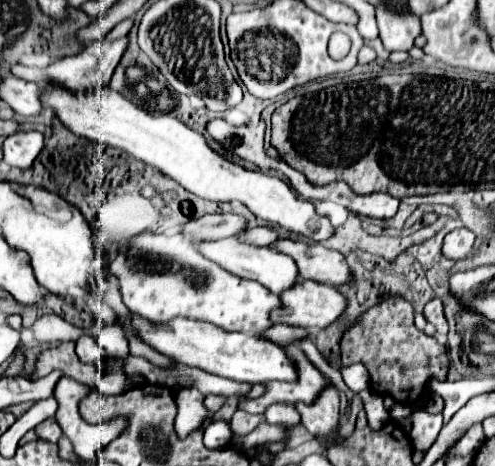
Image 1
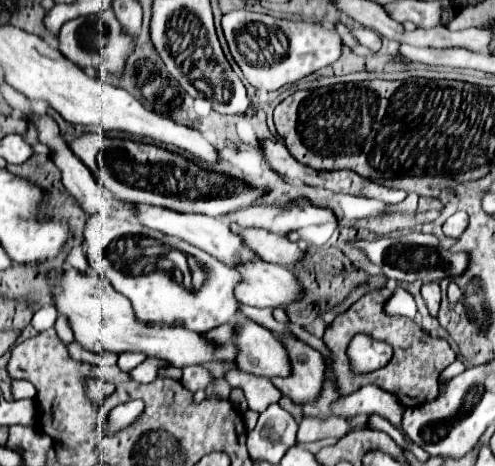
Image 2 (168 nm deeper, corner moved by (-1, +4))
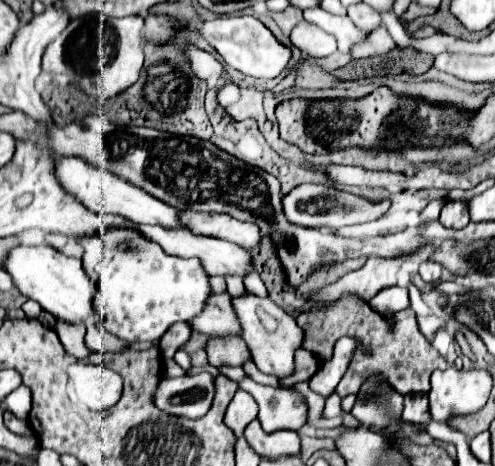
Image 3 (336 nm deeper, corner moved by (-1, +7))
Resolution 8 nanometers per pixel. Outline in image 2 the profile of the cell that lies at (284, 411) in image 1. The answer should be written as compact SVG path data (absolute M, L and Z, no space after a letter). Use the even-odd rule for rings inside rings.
M237 367L231 369L225 379L231 383L231 387L241 387L245 391L249 409L253 411L265 411L271 403L279 403L279 399L283 397L283 393L269 379L243 373Z

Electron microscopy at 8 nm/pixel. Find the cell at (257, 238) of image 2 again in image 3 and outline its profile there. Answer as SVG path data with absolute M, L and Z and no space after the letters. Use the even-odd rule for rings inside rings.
M187 208L187 210L179 210L179 220L183 220L183 226L189 228L193 234L223 238L233 244L239 244L245 250L255 248L261 240L261 232L255 224L239 222L227 214L191 212Z

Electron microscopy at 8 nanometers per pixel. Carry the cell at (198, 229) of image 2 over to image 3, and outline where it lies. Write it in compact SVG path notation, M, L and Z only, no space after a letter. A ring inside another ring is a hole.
M55 156L55 166L57 166L55 178L59 180L59 184L63 184L65 192L71 192L71 196L75 196L91 212L117 214L137 224L161 224L167 228L183 228L175 208L163 204L161 200L155 200L151 194L143 192L141 188L127 184L127 180L119 180L119 176L113 176L113 172L107 172L103 168L91 168L91 164L79 160L79 156L67 156L67 158Z

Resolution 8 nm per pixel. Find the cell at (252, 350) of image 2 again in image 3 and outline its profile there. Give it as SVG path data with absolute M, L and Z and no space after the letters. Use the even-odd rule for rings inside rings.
M213 292L207 302L209 304L203 306L203 310L189 322L189 326L193 330L205 332L205 334L217 334L217 336L237 334L237 336L241 336L241 326L233 312L229 292Z

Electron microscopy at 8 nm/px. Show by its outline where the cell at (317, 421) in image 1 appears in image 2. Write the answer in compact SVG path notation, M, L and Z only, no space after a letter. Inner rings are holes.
M283 337L283 343L289 351L291 365L293 365L293 375L287 379L271 379L275 387L287 395L291 401L307 405L313 403L325 383L325 361L319 351L309 347L303 341Z

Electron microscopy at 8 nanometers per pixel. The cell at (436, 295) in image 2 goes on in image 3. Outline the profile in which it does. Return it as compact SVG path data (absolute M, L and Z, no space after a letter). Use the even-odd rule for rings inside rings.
M425 260L425 262L421 262L421 266L419 266L419 274L421 274L421 278L423 278L425 282L429 282L429 284L439 282L441 270L443 270L443 266L439 266L439 264L433 262L433 260Z

